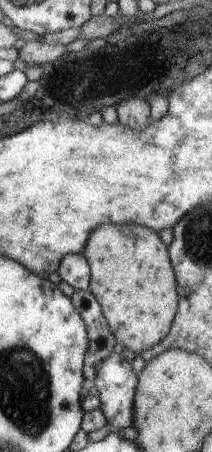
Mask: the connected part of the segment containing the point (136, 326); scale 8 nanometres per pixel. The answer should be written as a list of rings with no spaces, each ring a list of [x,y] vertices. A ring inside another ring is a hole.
[[[104,224],[90,234],[80,254],[88,261],[91,270],[88,290],[97,298],[98,304],[101,304],[101,311],[117,342],[122,342],[136,354],[158,344],[172,328],[180,298],[176,292],[174,270],[168,260],[168,248],[158,238],[158,234],[136,224]]]

